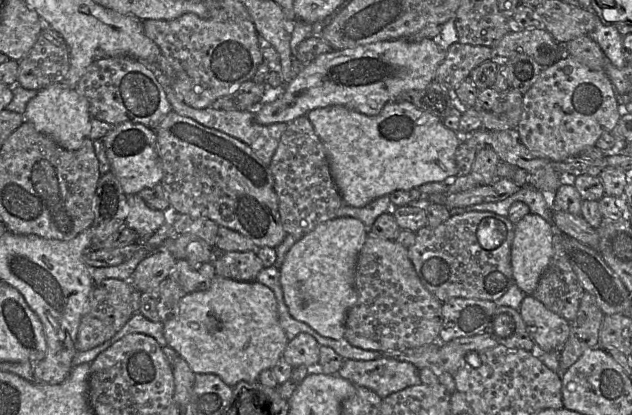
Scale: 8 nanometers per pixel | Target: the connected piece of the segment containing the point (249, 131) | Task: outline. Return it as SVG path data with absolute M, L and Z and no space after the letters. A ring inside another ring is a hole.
M165 90L165 92L173 111L175 111L177 114L191 118L203 126L216 129L242 141L248 145L254 151L256 156L266 165L270 164L272 157L278 147L281 136L288 126L288 123L285 122L273 123L269 125L258 124L254 118L255 113L249 111L226 111L221 109L214 109L213 107L195 109L179 100L173 90Z

